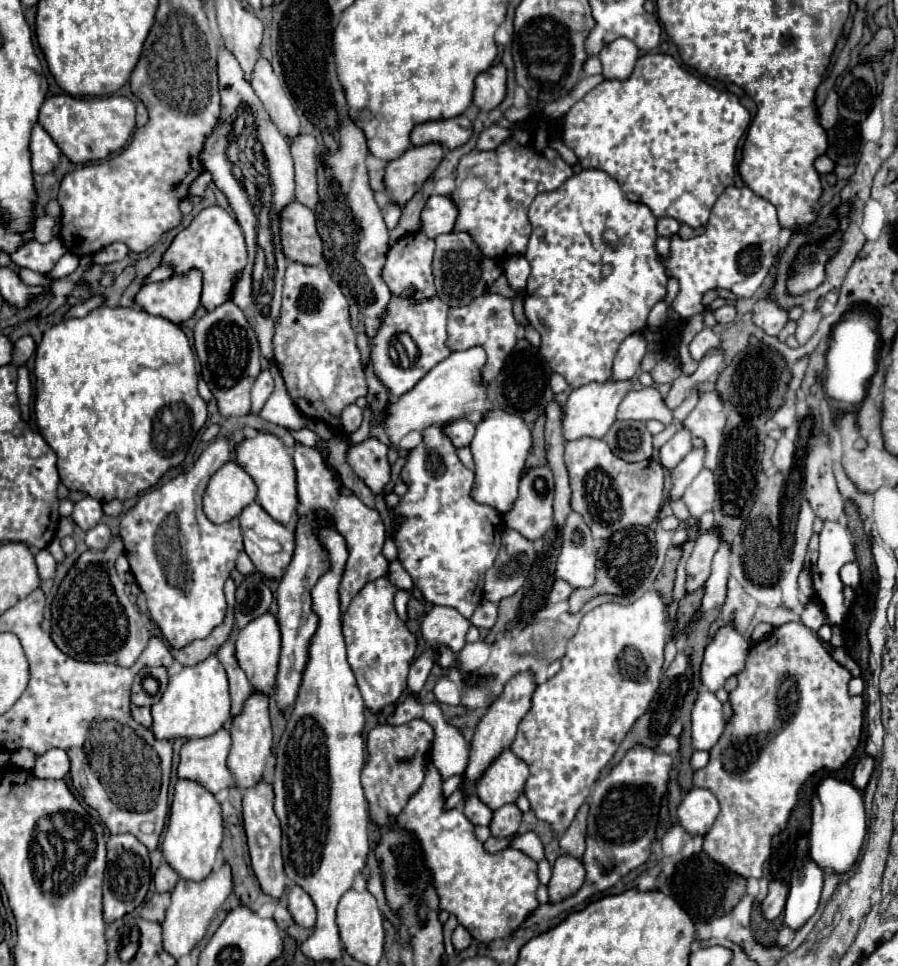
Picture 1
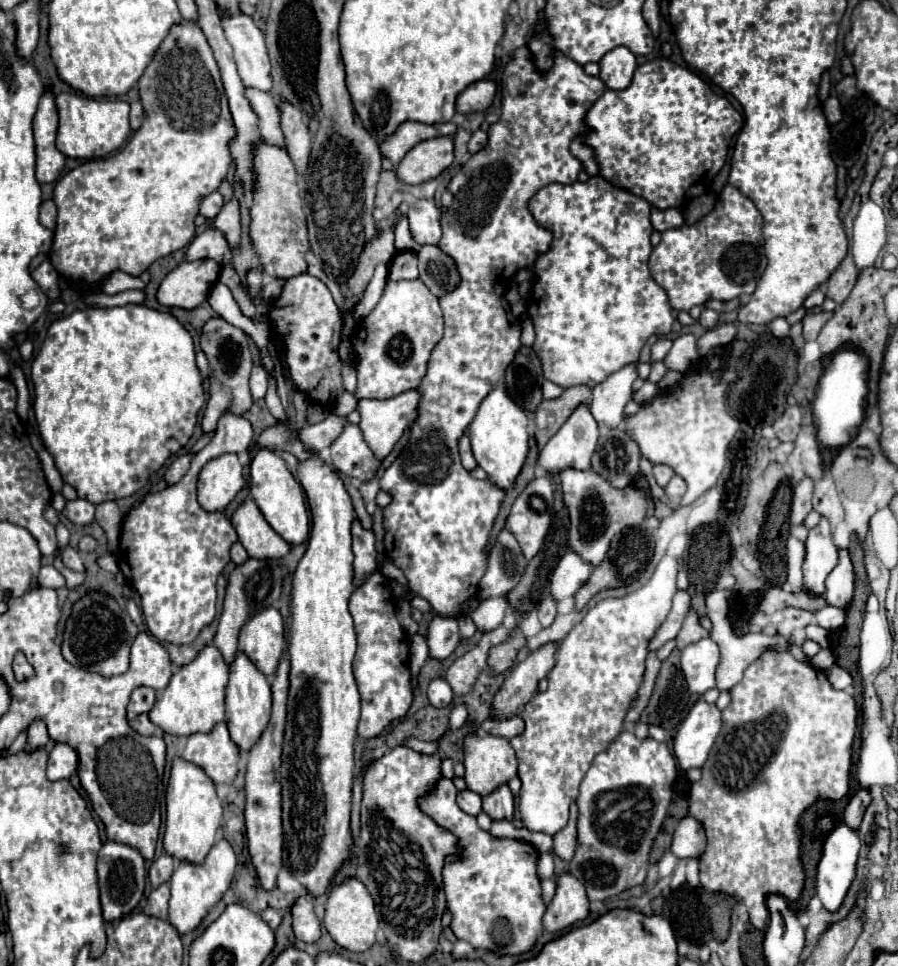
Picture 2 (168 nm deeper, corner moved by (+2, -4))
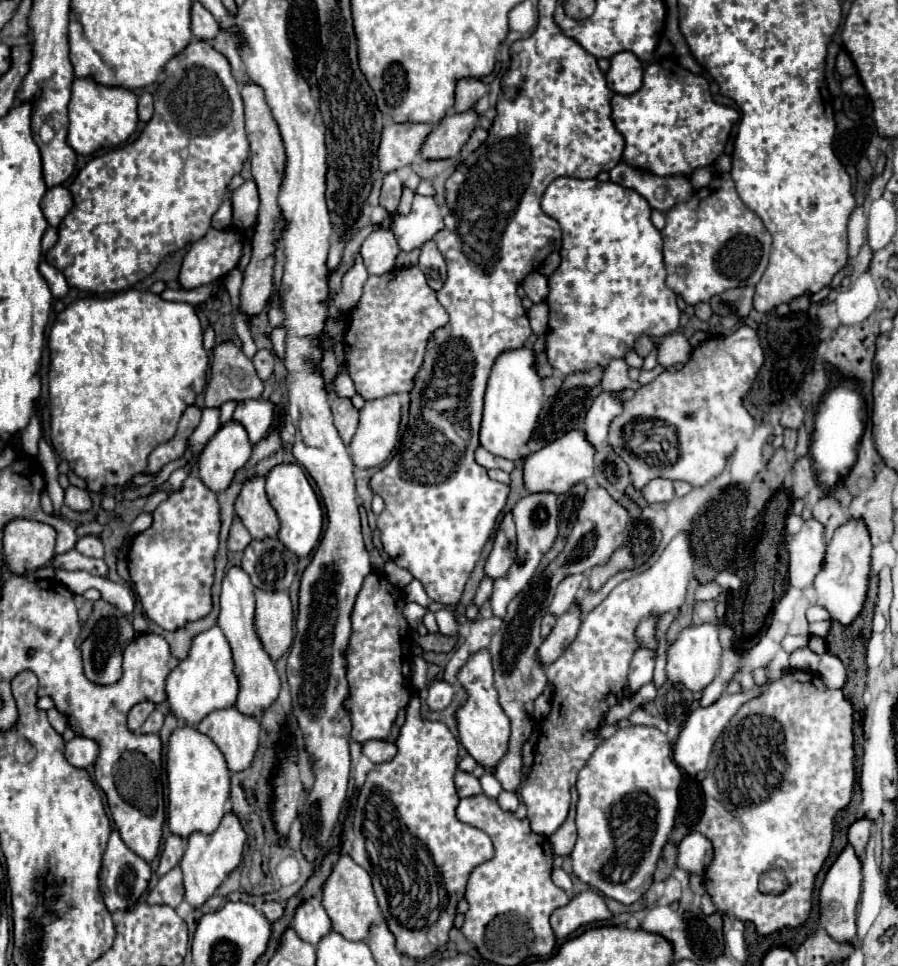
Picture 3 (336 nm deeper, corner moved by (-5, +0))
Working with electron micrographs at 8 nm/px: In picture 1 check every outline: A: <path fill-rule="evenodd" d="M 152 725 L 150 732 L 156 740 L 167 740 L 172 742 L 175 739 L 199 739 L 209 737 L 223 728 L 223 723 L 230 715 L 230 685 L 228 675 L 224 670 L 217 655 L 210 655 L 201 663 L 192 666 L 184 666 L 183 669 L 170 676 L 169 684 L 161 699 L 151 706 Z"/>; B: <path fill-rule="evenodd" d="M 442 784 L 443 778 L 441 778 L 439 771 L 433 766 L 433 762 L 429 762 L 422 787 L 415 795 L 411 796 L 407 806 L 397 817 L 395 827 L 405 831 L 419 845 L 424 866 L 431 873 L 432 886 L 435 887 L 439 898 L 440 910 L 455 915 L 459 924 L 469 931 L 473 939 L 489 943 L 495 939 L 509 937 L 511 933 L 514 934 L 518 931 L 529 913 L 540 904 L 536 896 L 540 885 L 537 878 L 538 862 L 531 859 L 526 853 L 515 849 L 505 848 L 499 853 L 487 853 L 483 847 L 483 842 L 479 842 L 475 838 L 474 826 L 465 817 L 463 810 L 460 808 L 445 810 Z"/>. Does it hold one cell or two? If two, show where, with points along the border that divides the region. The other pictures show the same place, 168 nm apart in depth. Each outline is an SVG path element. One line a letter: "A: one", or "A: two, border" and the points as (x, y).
A: one
B: one

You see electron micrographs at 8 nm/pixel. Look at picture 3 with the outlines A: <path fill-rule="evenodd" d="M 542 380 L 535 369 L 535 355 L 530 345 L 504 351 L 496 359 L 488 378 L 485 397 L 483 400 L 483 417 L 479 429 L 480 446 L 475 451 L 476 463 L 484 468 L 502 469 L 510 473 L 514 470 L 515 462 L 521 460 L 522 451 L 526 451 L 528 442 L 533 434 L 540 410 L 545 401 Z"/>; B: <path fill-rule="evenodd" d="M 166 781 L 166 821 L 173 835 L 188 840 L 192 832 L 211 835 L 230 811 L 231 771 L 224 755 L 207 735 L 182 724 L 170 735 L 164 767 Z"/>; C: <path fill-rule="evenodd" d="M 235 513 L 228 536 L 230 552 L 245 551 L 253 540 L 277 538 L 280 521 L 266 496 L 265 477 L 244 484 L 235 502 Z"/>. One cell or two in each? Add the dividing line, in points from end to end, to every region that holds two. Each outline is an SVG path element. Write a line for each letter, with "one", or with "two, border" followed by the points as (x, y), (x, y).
A: two, border (480, 446), (483, 446), (495, 456), (507, 458), (514, 462)
B: one
C: two, border (236, 516), (245, 528), (252, 540)

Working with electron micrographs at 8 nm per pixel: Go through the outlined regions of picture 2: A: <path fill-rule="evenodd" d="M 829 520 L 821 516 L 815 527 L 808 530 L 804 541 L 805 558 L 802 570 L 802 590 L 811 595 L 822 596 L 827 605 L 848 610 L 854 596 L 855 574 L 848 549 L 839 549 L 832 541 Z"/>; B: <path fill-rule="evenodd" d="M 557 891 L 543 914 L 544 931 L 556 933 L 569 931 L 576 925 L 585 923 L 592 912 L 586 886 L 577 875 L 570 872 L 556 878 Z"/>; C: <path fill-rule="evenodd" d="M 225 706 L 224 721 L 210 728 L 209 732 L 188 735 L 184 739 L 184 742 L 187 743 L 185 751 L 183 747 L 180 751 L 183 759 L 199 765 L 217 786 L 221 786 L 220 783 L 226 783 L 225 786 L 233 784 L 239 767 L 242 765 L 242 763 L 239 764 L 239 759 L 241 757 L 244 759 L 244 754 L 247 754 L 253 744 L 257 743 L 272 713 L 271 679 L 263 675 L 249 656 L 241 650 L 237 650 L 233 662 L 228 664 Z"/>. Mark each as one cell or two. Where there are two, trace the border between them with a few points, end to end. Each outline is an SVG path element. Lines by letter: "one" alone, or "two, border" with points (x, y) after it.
A: two, border (838, 552), (837, 562), (824, 581), (822, 595)
B: one
C: two, border (224, 719), (230, 738), (243, 754)

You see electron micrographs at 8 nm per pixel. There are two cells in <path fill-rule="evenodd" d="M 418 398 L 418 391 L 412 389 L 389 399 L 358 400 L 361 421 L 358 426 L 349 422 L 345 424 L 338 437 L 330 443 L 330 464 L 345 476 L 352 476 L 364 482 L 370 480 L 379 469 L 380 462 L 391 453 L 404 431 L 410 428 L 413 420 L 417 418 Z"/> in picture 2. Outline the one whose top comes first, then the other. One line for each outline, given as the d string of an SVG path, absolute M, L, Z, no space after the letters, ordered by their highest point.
M412 389L389 399L358 400L358 412L361 416L358 426L361 429L365 443L367 443L367 446L369 446L369 449L371 449L371 452L379 462L383 461L391 453L404 431L410 428L413 420L417 418L418 398L418 391Z
M353 423L345 424L341 433L330 443L330 464L337 472L352 476L360 481L368 481L374 477L380 462L375 458L359 426Z

